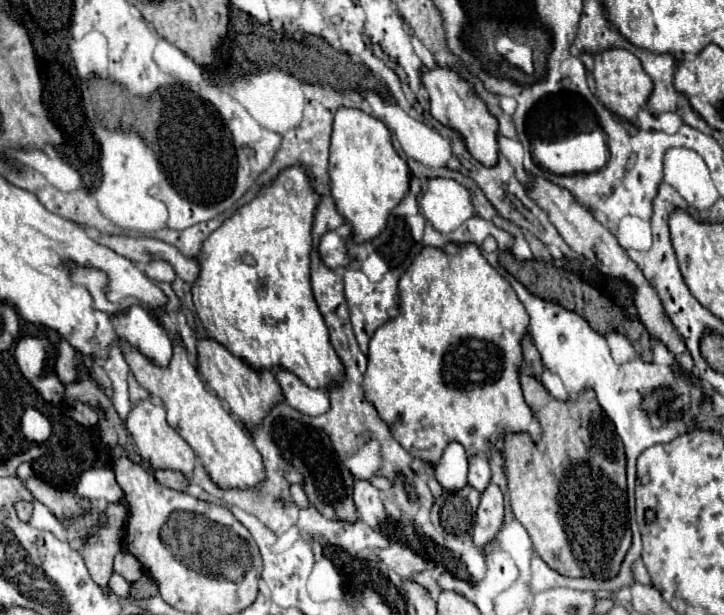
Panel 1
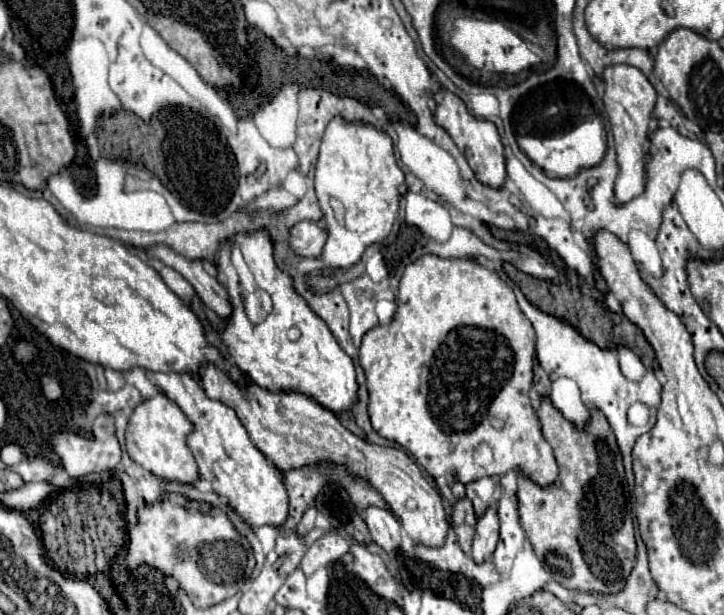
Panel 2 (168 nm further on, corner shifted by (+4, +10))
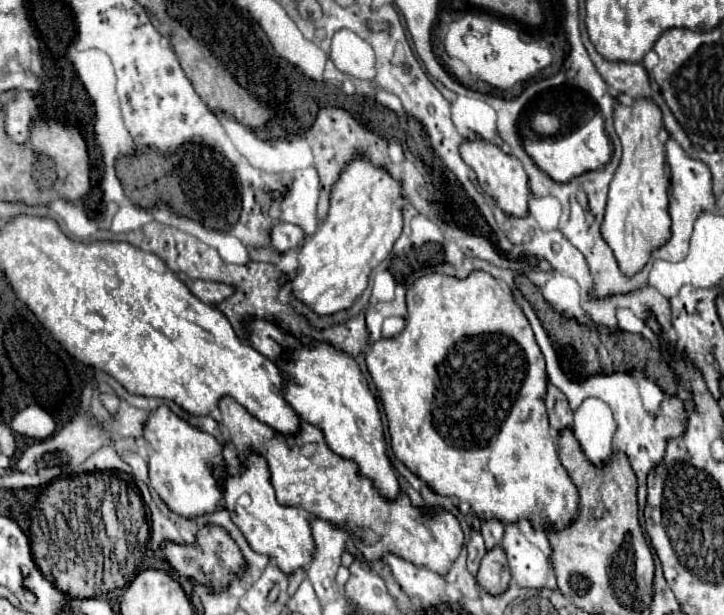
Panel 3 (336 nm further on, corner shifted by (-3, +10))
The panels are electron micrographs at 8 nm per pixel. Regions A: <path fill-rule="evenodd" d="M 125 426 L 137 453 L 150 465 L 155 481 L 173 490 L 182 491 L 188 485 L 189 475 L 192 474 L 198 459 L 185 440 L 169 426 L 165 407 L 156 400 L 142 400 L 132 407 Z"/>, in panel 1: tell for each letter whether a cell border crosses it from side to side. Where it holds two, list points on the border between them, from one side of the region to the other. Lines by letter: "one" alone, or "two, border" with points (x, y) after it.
A: two, border (151, 470), (179, 471), (188, 477)

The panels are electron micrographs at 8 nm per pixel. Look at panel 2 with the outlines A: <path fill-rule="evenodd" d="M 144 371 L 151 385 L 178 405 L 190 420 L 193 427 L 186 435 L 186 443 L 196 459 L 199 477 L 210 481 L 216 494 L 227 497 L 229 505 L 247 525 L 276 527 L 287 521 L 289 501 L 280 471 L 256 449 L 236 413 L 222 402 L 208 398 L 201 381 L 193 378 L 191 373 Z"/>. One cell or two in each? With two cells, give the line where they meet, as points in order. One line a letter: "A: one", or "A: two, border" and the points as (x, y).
A: one

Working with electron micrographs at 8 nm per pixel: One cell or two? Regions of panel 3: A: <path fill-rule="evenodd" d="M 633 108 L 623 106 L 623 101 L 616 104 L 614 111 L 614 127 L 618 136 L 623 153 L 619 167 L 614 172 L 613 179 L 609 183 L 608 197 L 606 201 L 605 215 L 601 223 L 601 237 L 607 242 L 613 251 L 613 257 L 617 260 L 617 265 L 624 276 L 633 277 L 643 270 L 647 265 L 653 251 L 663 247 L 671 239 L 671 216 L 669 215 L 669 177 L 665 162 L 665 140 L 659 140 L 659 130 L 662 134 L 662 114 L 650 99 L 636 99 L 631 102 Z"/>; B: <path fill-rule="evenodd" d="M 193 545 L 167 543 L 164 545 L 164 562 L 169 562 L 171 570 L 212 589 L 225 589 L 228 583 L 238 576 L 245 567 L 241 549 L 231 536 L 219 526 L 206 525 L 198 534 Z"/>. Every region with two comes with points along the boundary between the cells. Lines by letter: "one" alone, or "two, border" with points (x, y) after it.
A: one
B: one

